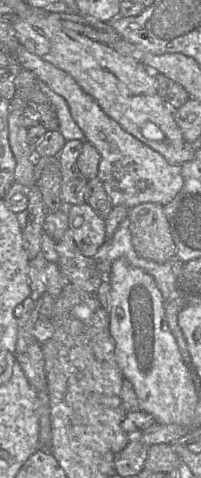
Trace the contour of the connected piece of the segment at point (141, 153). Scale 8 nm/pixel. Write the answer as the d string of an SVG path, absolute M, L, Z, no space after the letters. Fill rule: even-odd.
M19 45L16 51L17 64L32 72L39 81L62 96L69 106L71 116L101 156L98 177L113 206L123 205L131 209L142 203L170 203L184 186L182 165L170 164L166 159L124 130L121 125L108 116L97 101L87 94L75 79Z

